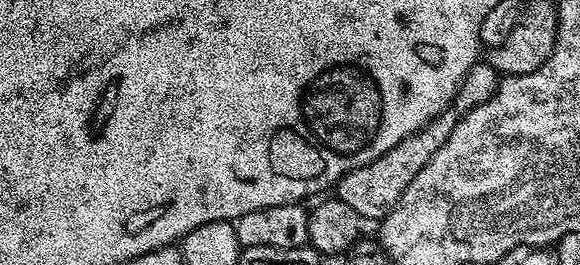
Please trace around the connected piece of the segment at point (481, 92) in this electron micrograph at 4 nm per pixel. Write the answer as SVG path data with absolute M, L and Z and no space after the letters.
M479 60L477 65L470 68L469 75L458 88L454 102L435 121L429 121L427 125L418 129L410 137L405 137L403 141L396 143L396 147L392 147L392 151L380 155L380 159L376 159L364 167L355 167L352 171L348 171L348 175L344 175L337 183L337 200L348 203L348 207L352 207L352 211L356 211L359 218L365 219L367 222L369 222L368 220L374 221L373 223L381 222L382 218L393 211L396 203L400 203L404 191L408 191L408 183L412 183L412 179L416 179L416 175L420 175L424 163L428 163L428 159L432 159L432 155L436 155L436 151L440 151L440 147L444 147L444 143L448 139L448 135L452 135L458 119L464 116L469 109L474 109L489 99L498 90L499 80L500 74L492 68L489 60Z

